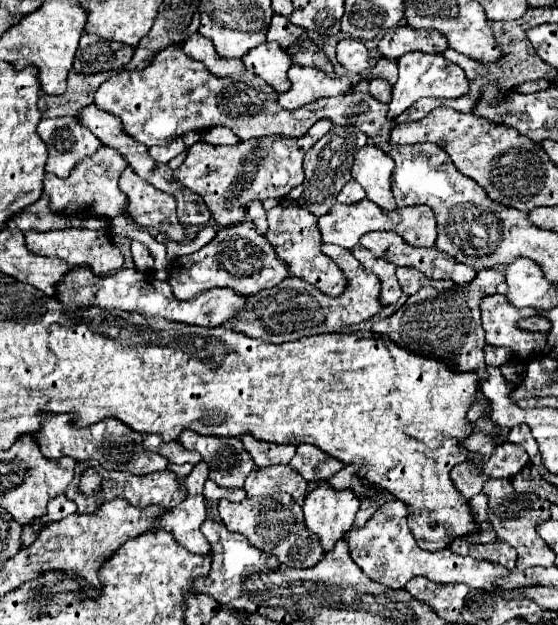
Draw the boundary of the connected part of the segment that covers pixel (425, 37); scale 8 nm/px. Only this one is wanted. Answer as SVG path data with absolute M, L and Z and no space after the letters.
M409 25L389 29L387 35L379 41L379 53L387 59L399 59L409 51L443 53L445 49L449 49L445 35L441 35L439 31L413 29Z

